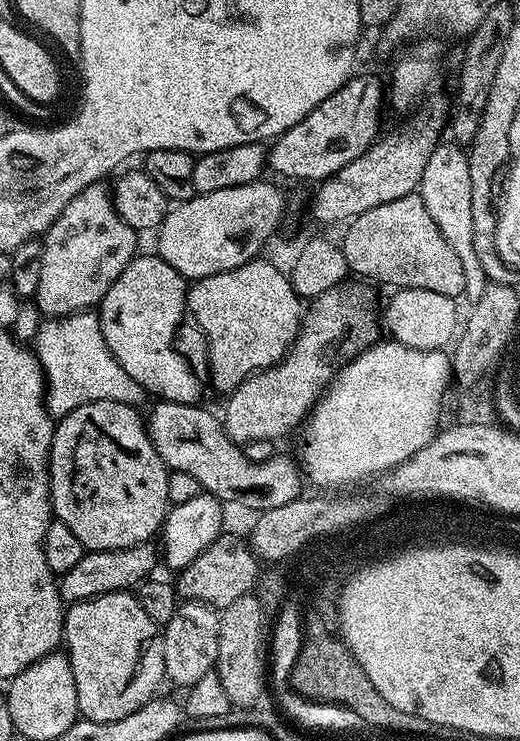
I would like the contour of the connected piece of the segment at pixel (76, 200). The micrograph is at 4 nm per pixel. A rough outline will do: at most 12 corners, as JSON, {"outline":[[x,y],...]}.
{"outline":[[107,183],[42,237],[41,317],[95,309],[137,255]]}

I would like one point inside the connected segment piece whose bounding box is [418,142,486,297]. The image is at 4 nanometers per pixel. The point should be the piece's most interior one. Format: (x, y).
(445, 184)

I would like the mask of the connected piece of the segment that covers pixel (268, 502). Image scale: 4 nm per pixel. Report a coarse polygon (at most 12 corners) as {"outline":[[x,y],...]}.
{"outline":[[160,400],[148,437],[169,470],[264,513],[302,496],[302,469],[251,460],[221,417]]}

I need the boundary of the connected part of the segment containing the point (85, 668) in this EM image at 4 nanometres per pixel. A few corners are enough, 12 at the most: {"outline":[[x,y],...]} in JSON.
{"outline":[[139,595],[64,613],[80,716],[118,722],[165,683]]}

